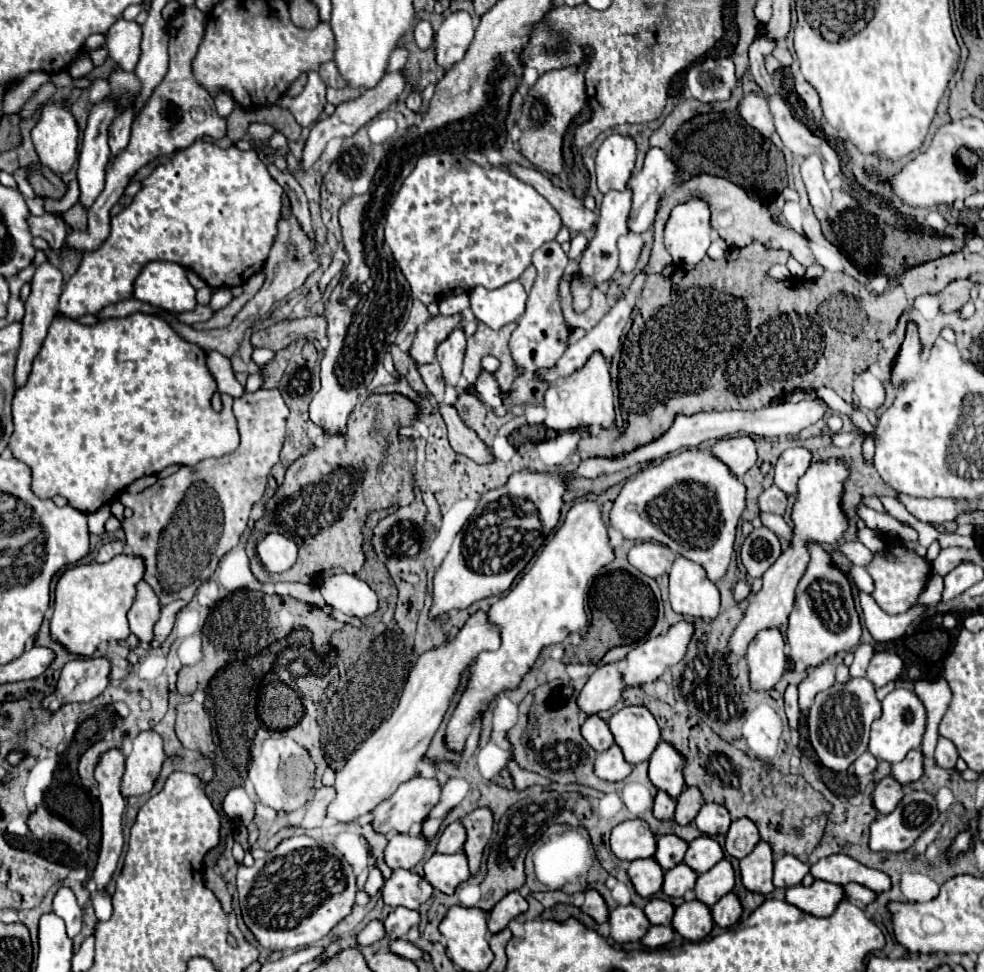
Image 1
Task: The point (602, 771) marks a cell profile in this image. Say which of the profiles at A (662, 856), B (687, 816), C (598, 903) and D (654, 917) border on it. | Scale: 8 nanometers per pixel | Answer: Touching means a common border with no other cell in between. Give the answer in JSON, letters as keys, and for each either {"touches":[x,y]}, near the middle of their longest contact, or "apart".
{"A":"apart","B":"apart","C":"apart","D":"apart"}

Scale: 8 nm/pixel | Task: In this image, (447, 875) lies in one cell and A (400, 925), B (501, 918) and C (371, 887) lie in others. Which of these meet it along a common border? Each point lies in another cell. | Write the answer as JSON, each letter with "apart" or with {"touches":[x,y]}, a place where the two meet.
{"A":"apart","B":"apart","C":"apart"}

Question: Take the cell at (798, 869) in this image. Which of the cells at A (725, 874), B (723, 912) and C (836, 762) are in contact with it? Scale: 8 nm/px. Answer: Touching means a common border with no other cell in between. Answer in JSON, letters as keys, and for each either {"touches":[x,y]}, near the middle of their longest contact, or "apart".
{"A":"apart","B":"apart","C":"apart"}

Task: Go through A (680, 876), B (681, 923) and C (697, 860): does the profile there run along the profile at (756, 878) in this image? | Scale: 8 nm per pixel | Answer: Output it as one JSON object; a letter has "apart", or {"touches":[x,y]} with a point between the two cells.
{"A":"apart","B":"apart","C":"apart"}

